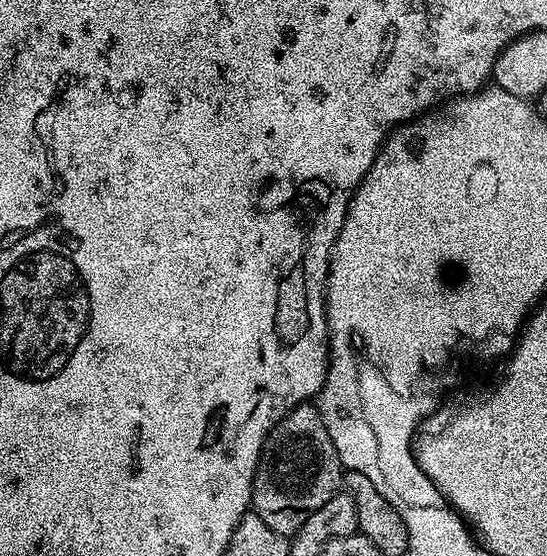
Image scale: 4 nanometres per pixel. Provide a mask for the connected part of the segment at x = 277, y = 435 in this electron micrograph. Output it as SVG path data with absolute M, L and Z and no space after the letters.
M311 402L299 403L283 415L272 427L260 452L260 464L252 486L251 510L274 533L291 537L330 497L342 487L340 458L330 441L330 433L322 421L319 410Z

